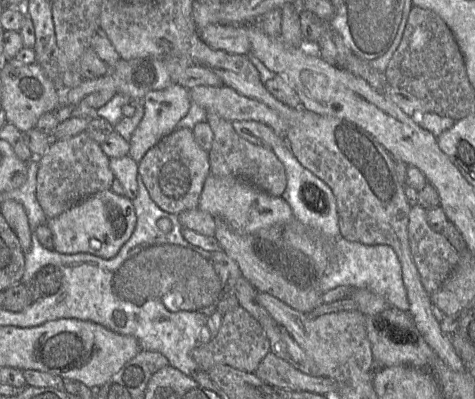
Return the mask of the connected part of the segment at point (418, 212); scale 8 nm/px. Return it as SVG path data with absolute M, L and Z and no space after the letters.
M418 204L411 207L408 223L408 237L413 261L420 274L421 282L425 290L432 294L445 281L456 266L459 253L449 241L439 232L430 228L426 220L427 210Z

